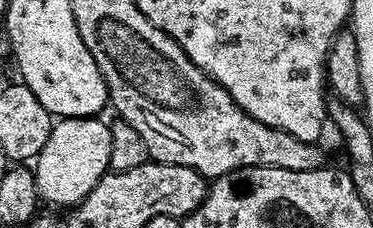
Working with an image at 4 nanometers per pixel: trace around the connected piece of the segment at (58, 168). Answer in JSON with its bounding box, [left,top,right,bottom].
[32,116,112,210]

